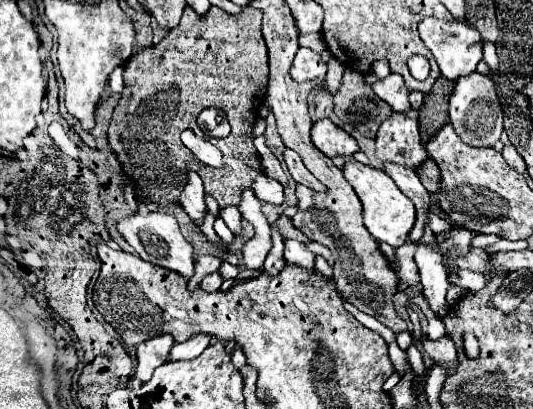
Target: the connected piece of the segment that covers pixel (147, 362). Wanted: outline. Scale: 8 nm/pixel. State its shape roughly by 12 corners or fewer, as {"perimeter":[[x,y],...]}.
{"perimeter":[[155,336],[137,346],[133,378],[149,382],[167,362],[173,336]]}

